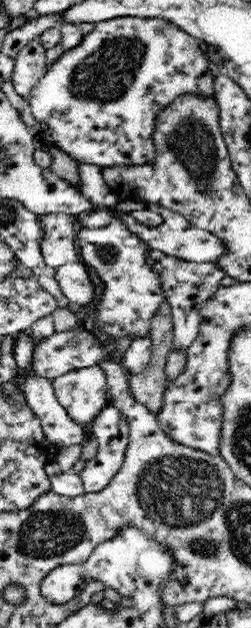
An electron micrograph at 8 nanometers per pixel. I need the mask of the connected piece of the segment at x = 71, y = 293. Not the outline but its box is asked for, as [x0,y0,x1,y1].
[55,261,95,305]

